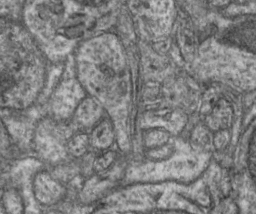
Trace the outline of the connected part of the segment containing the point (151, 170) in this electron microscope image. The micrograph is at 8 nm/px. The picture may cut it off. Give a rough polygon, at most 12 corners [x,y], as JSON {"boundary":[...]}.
{"boundary":[[180,135],[163,160],[127,160],[119,186],[198,179],[217,154]]}

